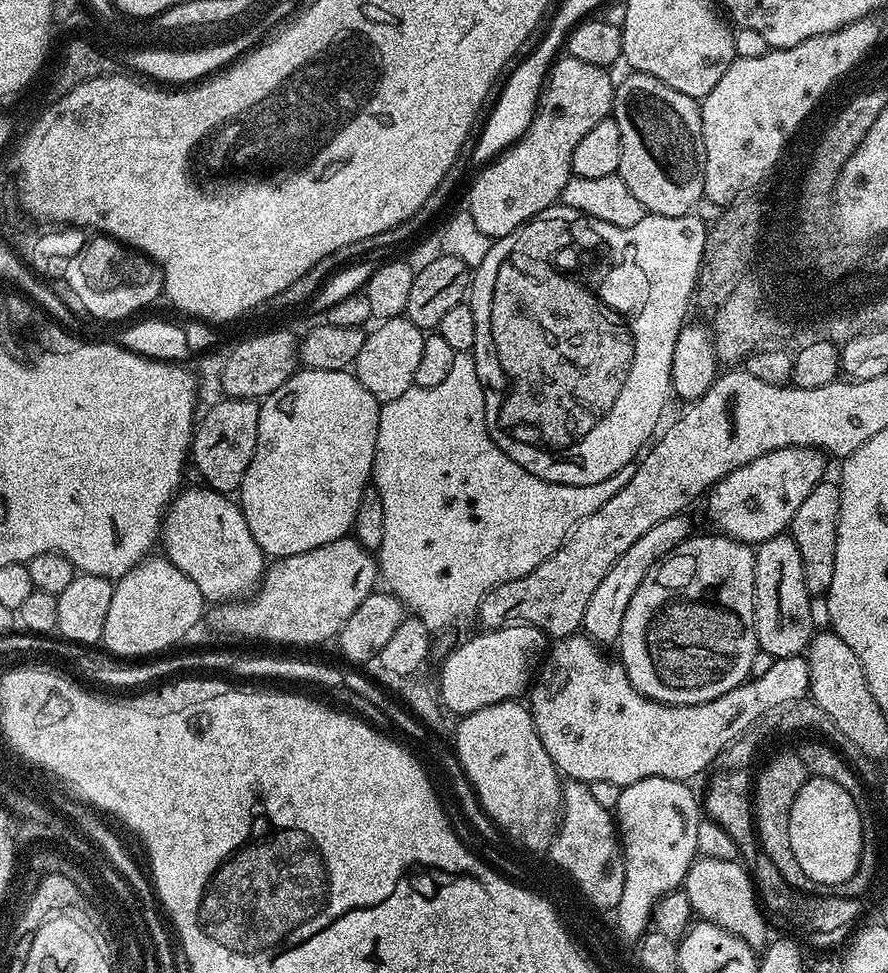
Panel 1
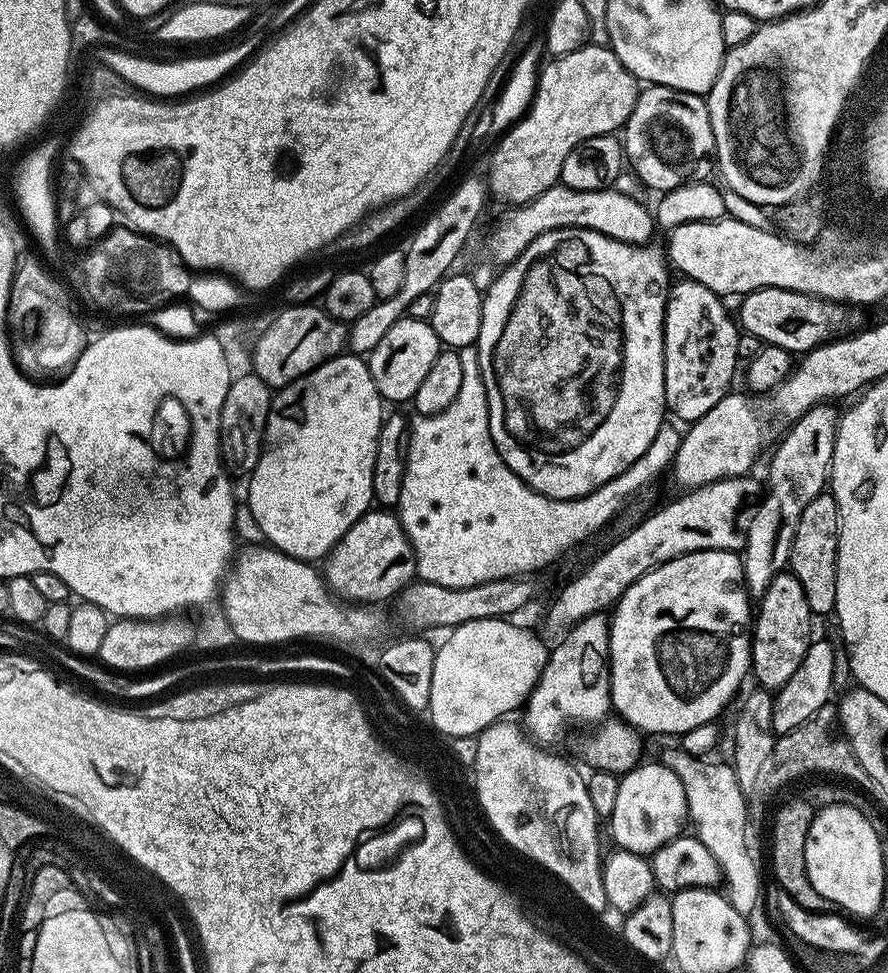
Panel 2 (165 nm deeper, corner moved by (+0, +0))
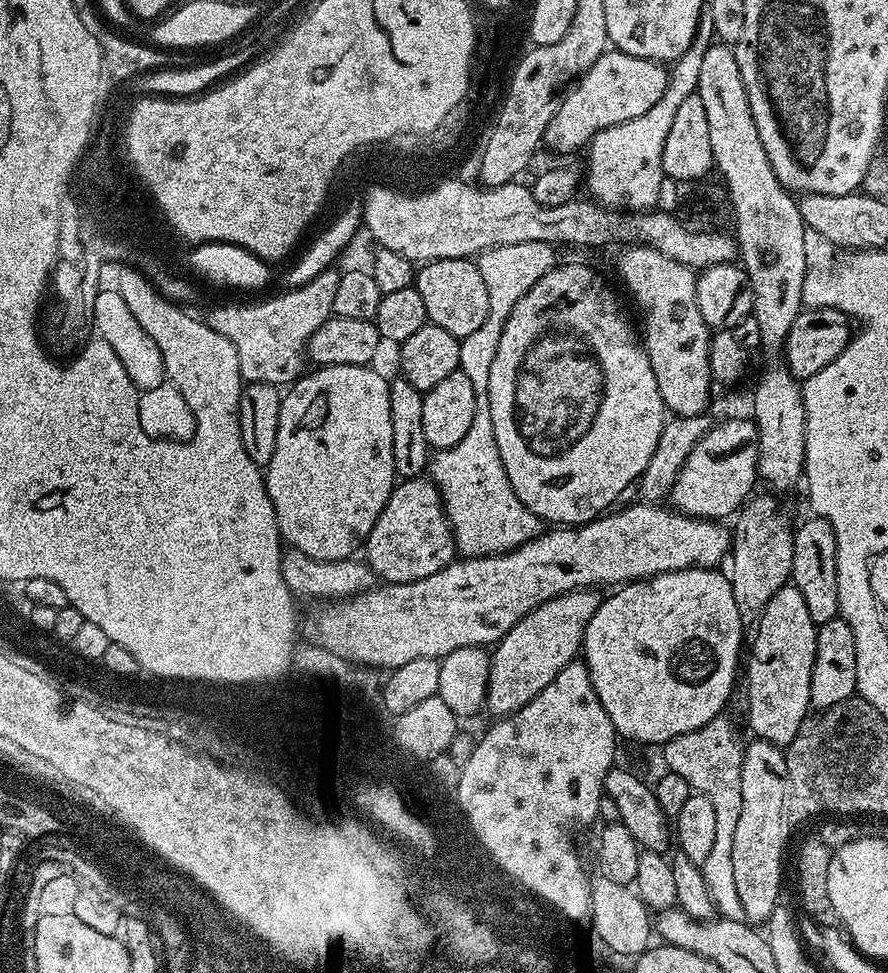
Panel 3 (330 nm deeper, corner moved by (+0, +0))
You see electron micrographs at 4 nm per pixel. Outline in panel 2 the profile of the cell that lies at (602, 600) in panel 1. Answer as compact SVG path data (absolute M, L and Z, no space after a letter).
M595 612L582 619L563 633L564 641L553 647L548 654L545 668L537 680L527 703L522 708L524 714L523 727L528 735L541 746L556 746L560 739L567 734L568 728L575 724L589 724L595 726L613 711L612 706L612 675L608 665L610 654L610 620L604 612Z

